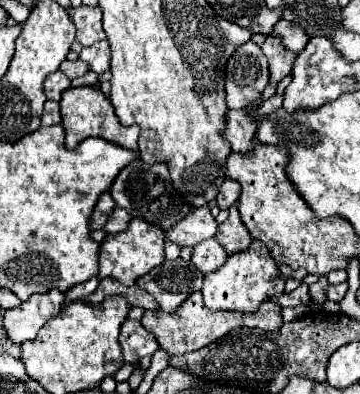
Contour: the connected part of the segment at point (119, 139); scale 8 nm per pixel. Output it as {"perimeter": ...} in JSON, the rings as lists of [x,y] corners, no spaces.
{"perimeter":[[[69,87],[61,101],[61,125],[65,129],[65,147],[73,149],[87,137],[101,137],[111,143],[117,143],[121,147],[137,149],[137,137],[139,137],[139,125],[121,125],[111,101],[97,89],[97,87]]]}

